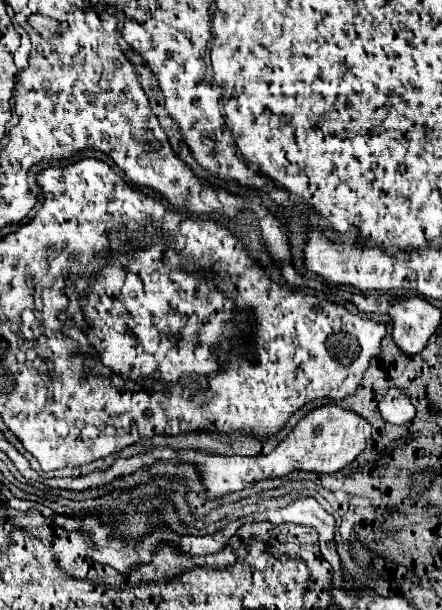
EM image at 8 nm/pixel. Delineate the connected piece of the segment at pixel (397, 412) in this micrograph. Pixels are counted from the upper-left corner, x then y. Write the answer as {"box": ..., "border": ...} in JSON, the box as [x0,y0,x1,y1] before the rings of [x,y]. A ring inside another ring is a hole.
{"box":[377,388,416,426],"border":[[[391,388],[377,407],[386,422],[398,426],[408,424],[416,414],[410,398],[398,388]]]}

